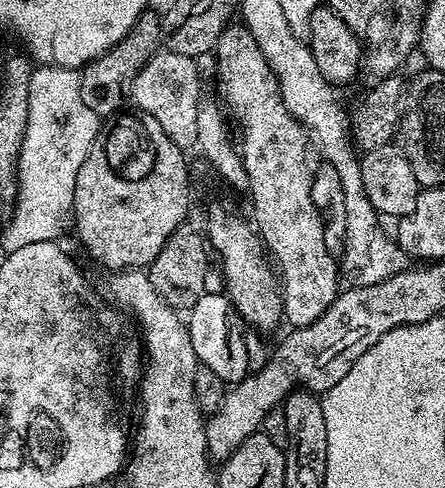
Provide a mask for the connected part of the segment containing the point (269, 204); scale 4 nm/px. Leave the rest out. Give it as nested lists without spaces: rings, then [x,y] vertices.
[[[244,25],[225,27],[216,44],[216,54],[217,94],[222,99],[217,98],[226,111],[233,110],[232,121],[235,126],[237,121],[241,129],[239,151],[250,181],[248,193],[253,194],[252,221],[279,271],[284,321],[290,322],[288,325],[293,328],[310,326],[337,298],[339,262],[329,251],[325,222],[313,203],[313,186],[309,183],[309,166],[305,163],[307,135],[295,116],[287,112],[277,77]]]

